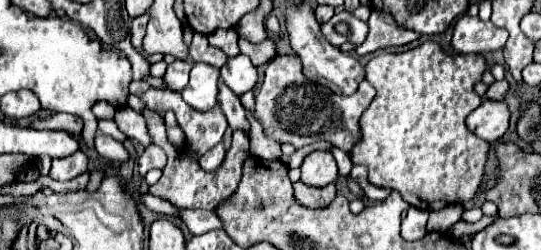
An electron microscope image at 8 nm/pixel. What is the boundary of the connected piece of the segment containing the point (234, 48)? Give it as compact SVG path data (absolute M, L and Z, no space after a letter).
M218 29L212 35L208 35L208 41L212 47L222 49L228 57L234 57L240 53L238 49L238 33L236 29Z

